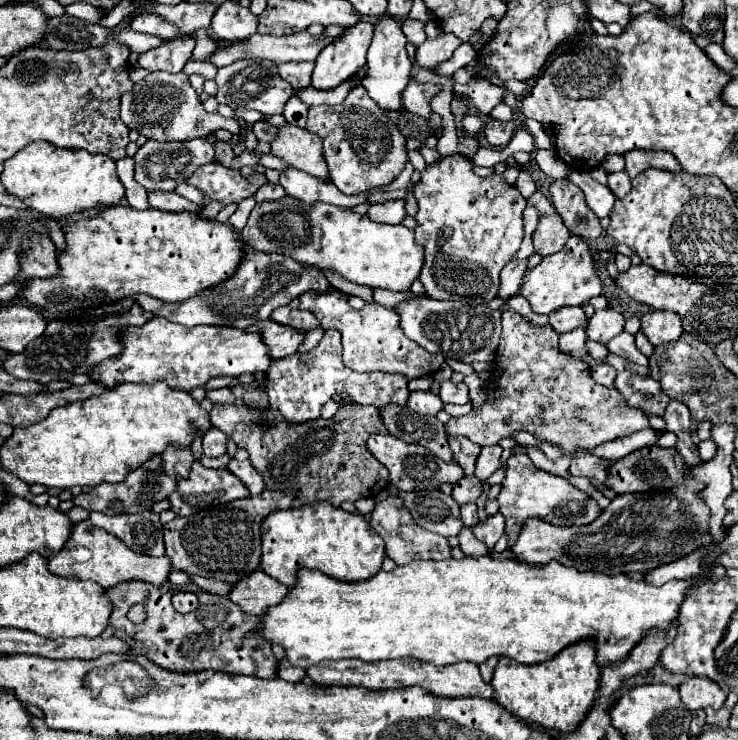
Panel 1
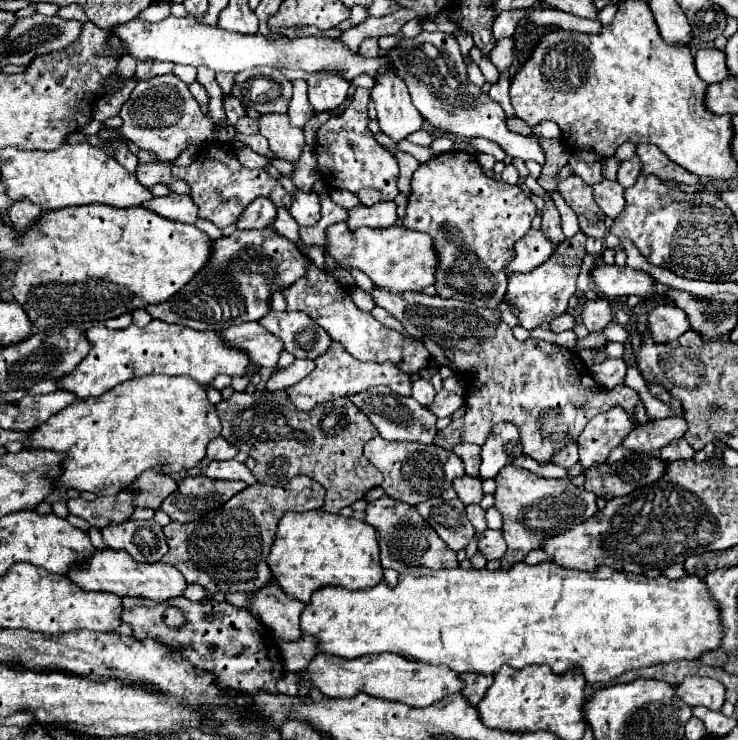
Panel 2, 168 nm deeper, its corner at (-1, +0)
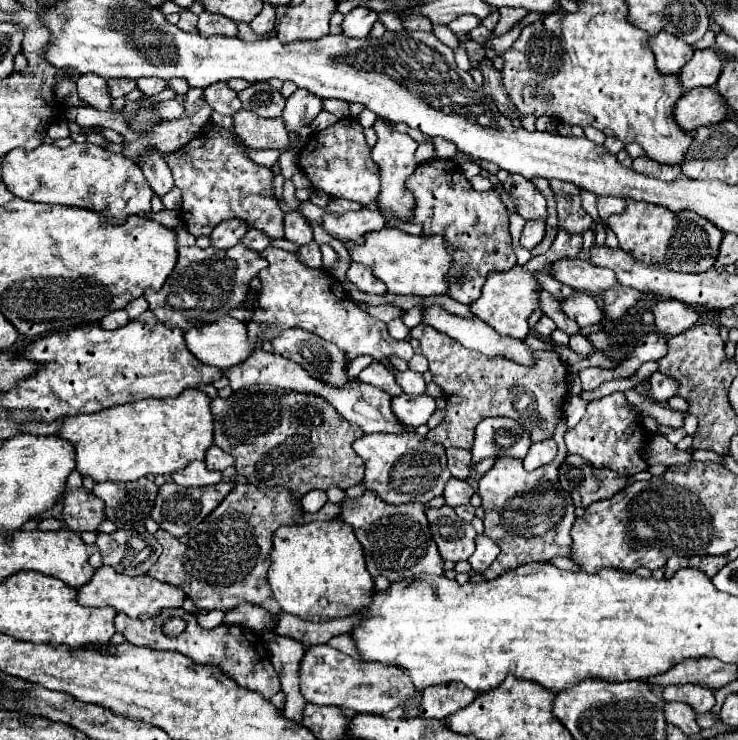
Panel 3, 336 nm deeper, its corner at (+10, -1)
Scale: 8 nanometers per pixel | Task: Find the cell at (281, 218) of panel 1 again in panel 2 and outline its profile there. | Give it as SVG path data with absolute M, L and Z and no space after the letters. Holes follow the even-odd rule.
M345 222L333 224L327 230L329 244L327 254L331 254L339 266L349 268L355 266L363 270L377 286L387 288L391 292L405 290L423 290L429 284L435 284L435 272L439 266L439 258L435 254L433 238L423 232L411 232L405 226L391 228L359 228L351 232Z

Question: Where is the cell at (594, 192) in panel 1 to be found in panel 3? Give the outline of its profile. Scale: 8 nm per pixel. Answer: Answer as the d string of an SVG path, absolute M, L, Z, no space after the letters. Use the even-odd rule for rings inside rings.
M598 197L596 207L602 219L608 219L612 213L622 213L626 207L626 201L622 197Z

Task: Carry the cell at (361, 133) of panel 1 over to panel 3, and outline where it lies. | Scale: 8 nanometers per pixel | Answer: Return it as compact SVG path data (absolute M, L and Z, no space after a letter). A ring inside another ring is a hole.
M344 117L338 123L314 133L300 149L300 169L306 173L314 189L324 191L334 199L350 199L360 205L370 205L380 195L380 171L370 159L364 129L354 117Z

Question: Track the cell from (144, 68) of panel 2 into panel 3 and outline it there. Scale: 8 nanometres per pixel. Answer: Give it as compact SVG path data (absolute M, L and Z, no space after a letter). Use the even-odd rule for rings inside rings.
M116 77L116 79L110 79L108 81L108 87L110 87L110 95L112 99L116 97L126 97L130 91L134 91L138 85L134 79L126 79L126 77Z

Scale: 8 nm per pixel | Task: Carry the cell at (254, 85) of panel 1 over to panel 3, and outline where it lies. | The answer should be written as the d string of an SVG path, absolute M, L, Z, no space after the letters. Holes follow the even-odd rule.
M264 81L252 83L244 91L240 91L238 97L242 101L242 109L254 111L260 117L280 117L284 111L284 103L286 103L280 91L276 91Z

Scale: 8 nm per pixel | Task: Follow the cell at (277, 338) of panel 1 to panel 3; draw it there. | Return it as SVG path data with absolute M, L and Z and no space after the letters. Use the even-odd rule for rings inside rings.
M230 315L220 317L210 325L184 331L184 339L196 359L222 371L238 365L244 357L248 357L248 353L264 343L264 339L250 341L246 323L232 319Z

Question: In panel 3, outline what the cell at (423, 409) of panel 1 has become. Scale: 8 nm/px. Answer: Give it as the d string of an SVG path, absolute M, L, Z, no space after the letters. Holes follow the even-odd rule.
M404 371L396 375L396 383L402 387L404 393L412 393L412 395L422 395L426 391L426 383L422 379L422 373L414 373L414 371Z

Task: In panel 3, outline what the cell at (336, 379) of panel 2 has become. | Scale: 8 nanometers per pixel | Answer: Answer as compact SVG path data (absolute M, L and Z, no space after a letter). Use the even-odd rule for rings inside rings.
M374 361L374 363L370 363L366 369L362 369L360 375L358 375L358 379L360 379L362 383L370 383L370 385L374 385L374 387L378 387L378 389L384 389L384 391L386 391L388 395L392 395L392 397L402 393L400 385L398 385L396 379L394 379L394 373L392 373L390 369L386 369L384 363L378 363L378 361Z

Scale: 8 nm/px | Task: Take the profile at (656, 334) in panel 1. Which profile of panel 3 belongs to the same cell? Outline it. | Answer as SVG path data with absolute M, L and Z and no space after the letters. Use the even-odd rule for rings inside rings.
M670 299L670 301L658 301L652 307L654 313L654 331L662 337L674 337L690 329L692 325L698 323L698 313L692 309L684 307L680 301Z

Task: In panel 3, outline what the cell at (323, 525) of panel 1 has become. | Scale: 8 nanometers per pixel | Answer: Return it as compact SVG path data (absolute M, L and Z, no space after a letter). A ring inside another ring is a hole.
M332 519L332 521L312 521L304 525L282 525L280 529L276 529L272 543L274 547L270 553L272 563L268 569L268 581L272 587L272 595L284 613L298 615L300 619L306 621L330 621L330 619L352 615L362 607L370 605L374 579L366 569L362 545L352 533L352 527L348 523ZM322 597L326 597L330 605L322 607L320 605Z

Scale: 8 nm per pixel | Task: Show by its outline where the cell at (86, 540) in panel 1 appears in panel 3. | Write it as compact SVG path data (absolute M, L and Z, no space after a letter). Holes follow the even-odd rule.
M102 565L94 571L92 579L82 585L80 589L76 589L78 593L78 601L82 605L90 605L90 607L102 607L102 605L110 605L116 611L126 613L128 617L154 617L160 613L162 607L182 607L184 603L184 593L182 589L176 589L176 585L168 585L162 581L156 581L152 577L140 575L140 577L128 577L122 573L116 573L110 565Z

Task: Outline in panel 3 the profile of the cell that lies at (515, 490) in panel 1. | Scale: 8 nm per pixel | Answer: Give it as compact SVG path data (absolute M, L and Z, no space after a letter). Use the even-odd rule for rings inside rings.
M502 457L496 459L494 467L480 479L478 493L484 507L484 533L500 547L500 555L484 571L486 579L496 579L524 563L550 561L556 555L568 557L568 547L572 543L570 529L576 521L576 505L572 503L572 497L568 497L568 491L558 485L558 471L558 457L550 465L532 473L522 467L520 459Z

